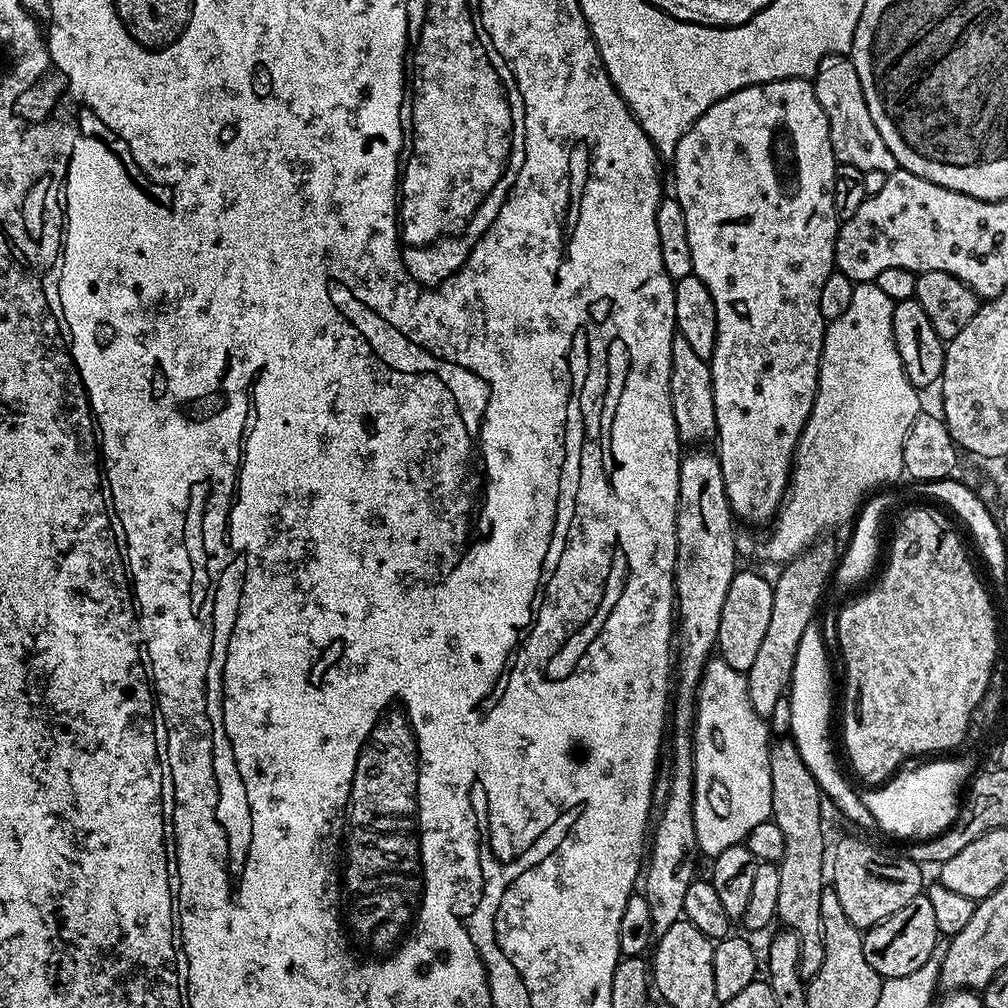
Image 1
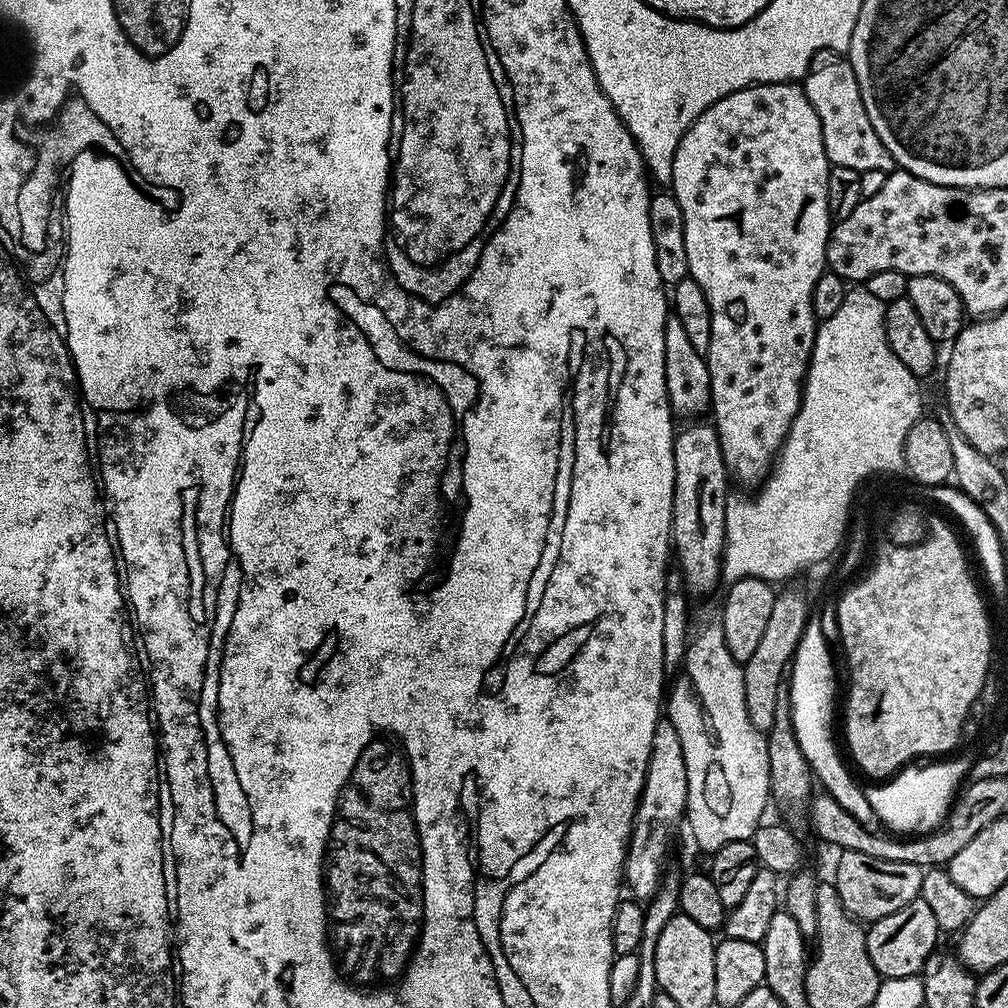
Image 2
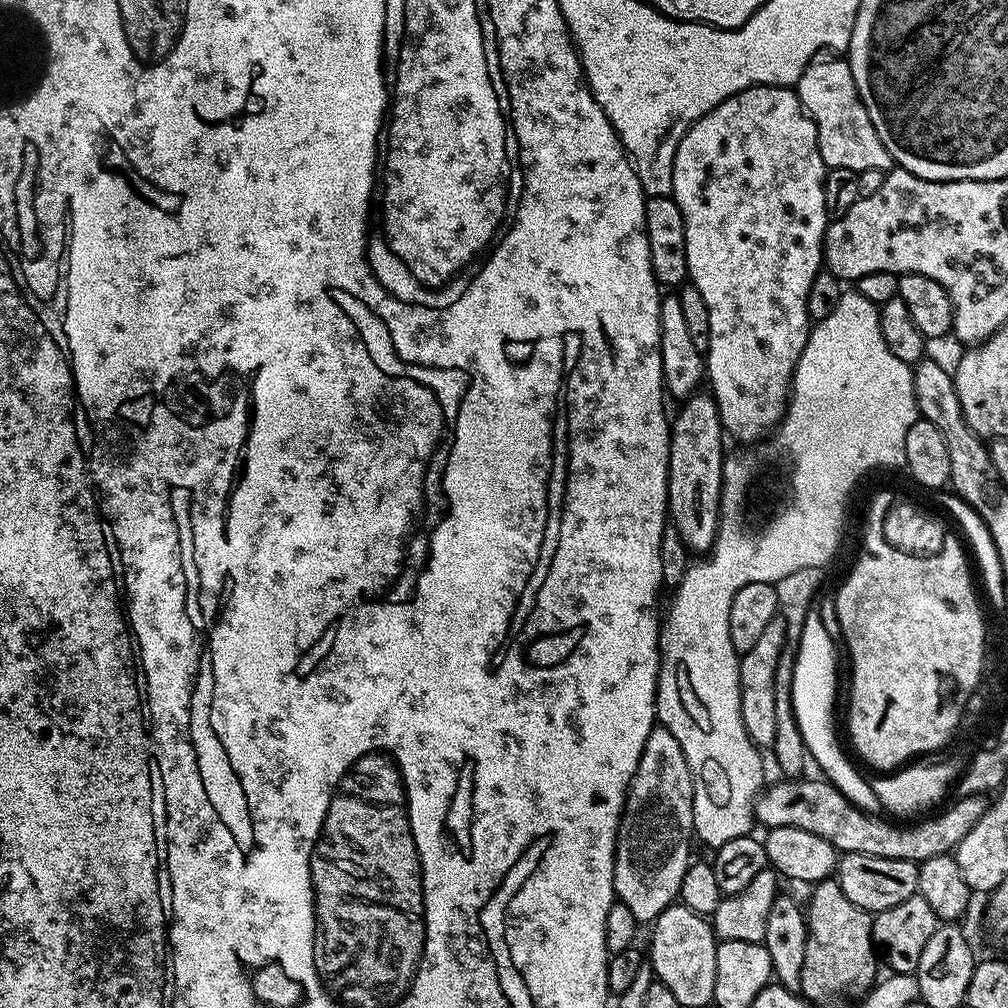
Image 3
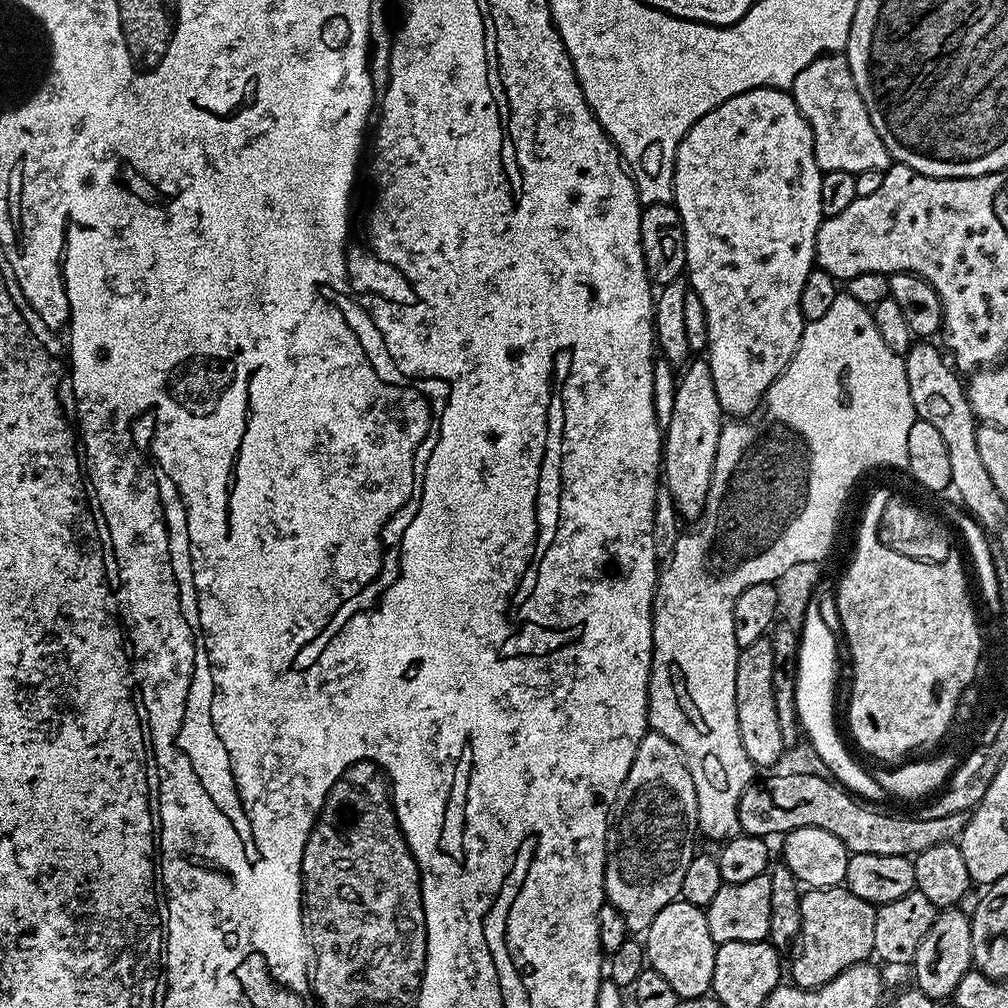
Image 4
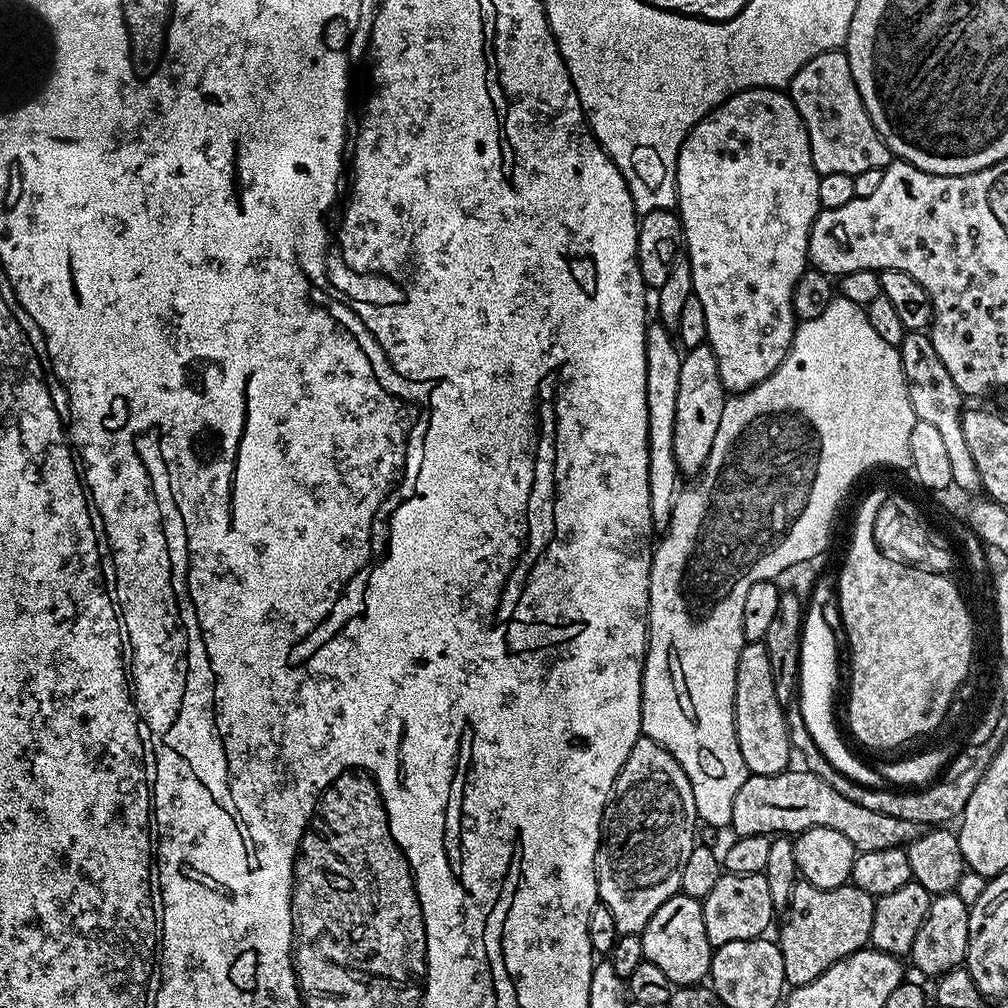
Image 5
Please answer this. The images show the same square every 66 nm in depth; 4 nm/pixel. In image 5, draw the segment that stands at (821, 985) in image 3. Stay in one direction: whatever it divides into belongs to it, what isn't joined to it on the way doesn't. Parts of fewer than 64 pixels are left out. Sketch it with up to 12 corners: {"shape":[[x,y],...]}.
{"shape":[[798,882],[778,935],[785,981],[814,982],[872,938],[875,899]]}

